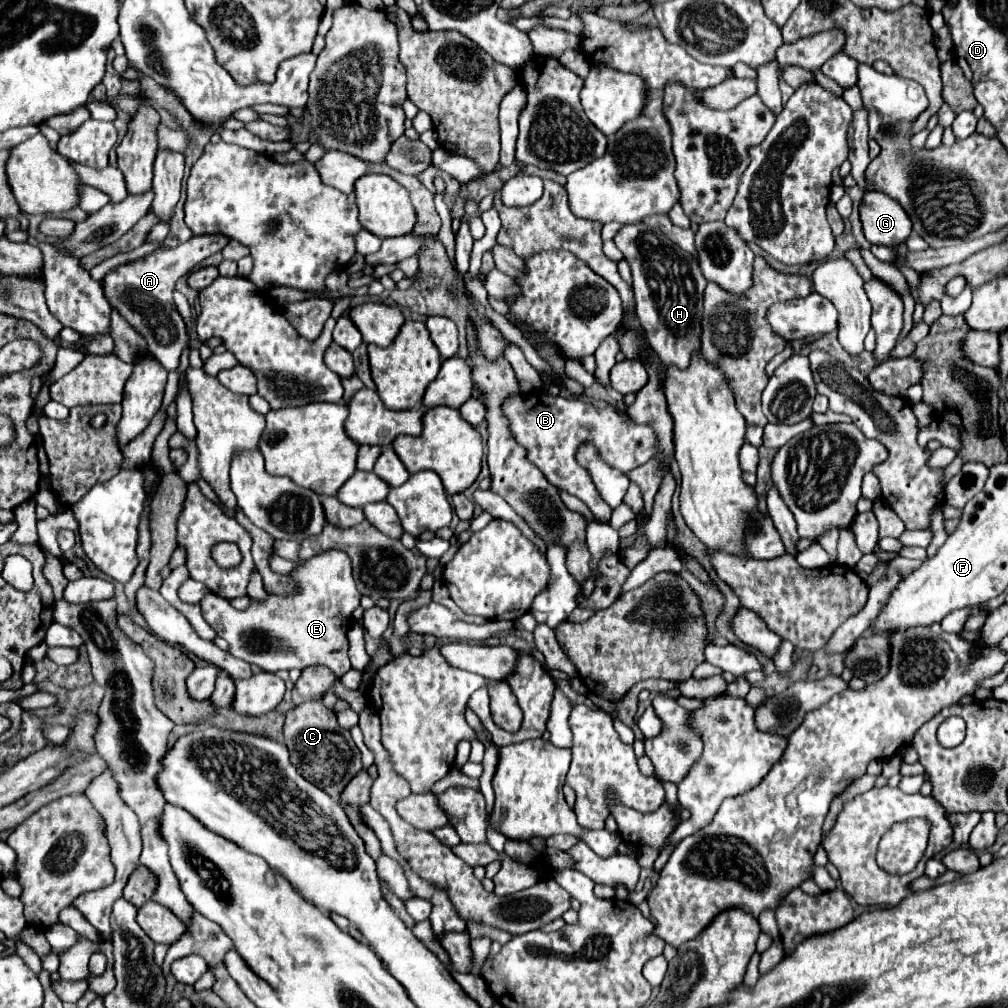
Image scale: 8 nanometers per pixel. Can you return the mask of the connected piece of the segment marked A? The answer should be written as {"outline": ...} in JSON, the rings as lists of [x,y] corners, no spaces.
{"outline":[[[192,236],[188,242],[176,248],[158,248],[146,258],[126,262],[104,276],[104,292],[108,302],[120,310],[120,314],[128,320],[130,326],[134,326],[134,330],[144,336],[148,350],[160,360],[160,364],[164,364],[168,372],[178,368],[180,356],[190,344],[186,324],[172,300],[174,284],[178,278],[186,276],[186,272],[190,272],[200,260],[220,252],[226,244],[226,236]]]}

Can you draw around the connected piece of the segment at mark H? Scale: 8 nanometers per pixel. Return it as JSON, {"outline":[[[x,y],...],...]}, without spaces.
{"outline":[[[642,222],[622,226],[614,236],[614,242],[632,268],[636,316],[646,332],[650,348],[664,366],[688,368],[692,356],[700,350],[702,300],[708,284],[702,276],[698,260],[688,256],[682,248],[676,248],[676,244],[672,244],[660,228],[648,228]]]}

